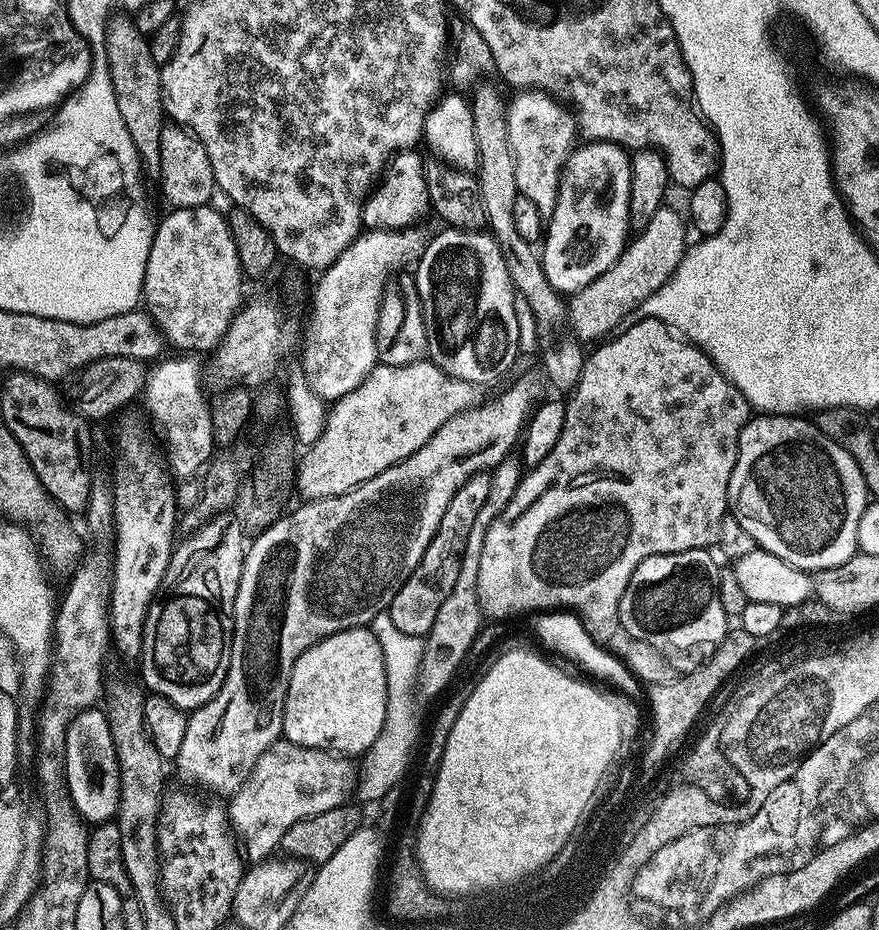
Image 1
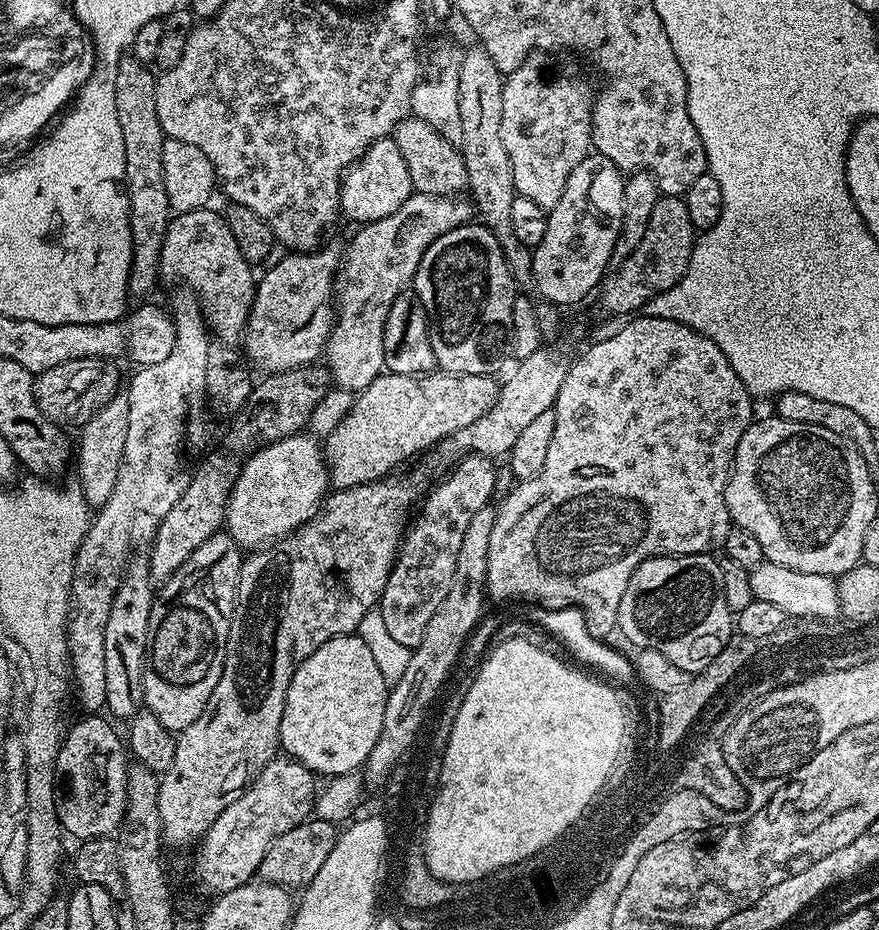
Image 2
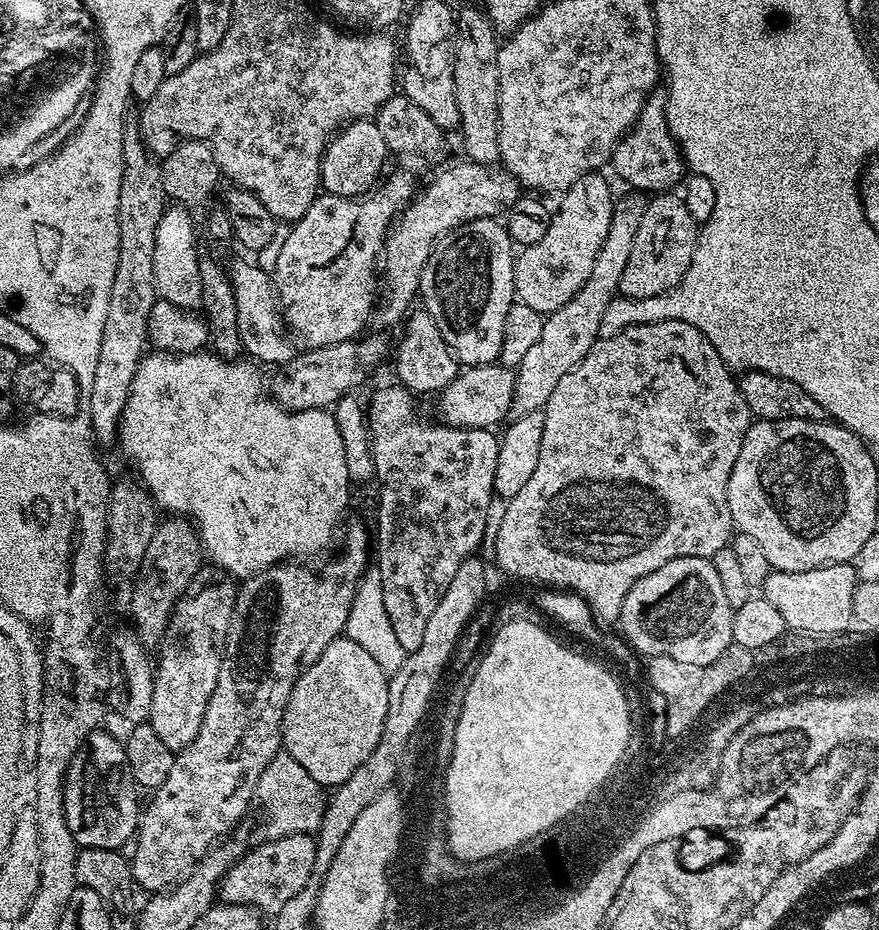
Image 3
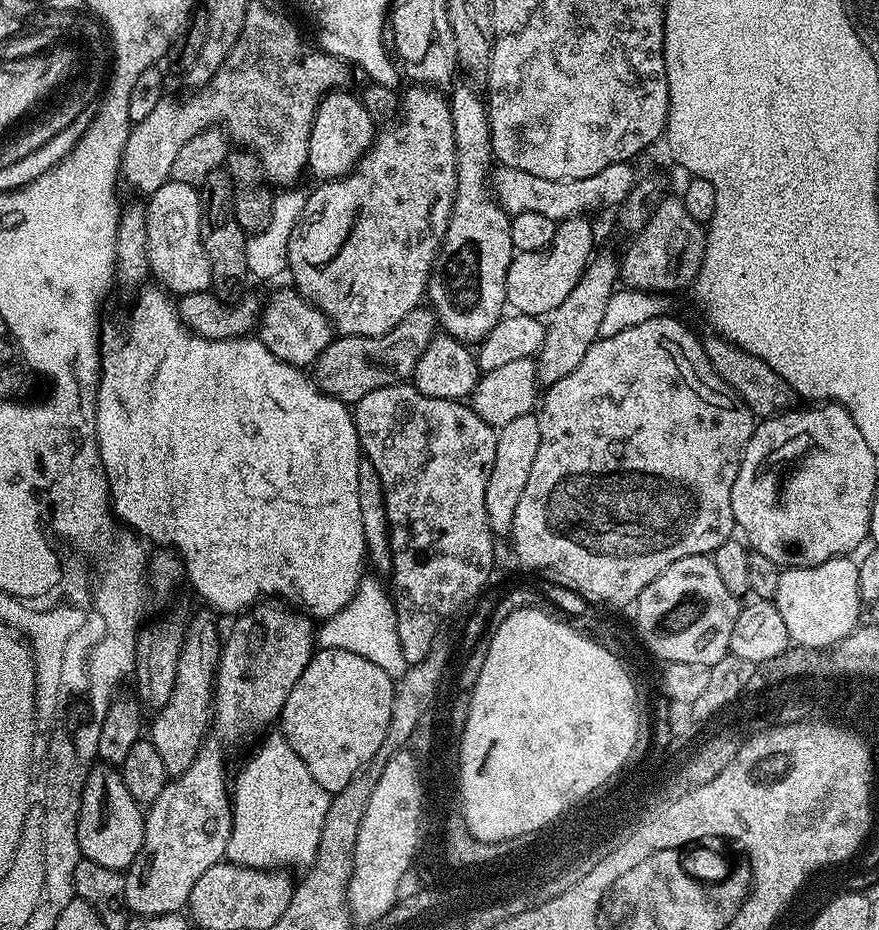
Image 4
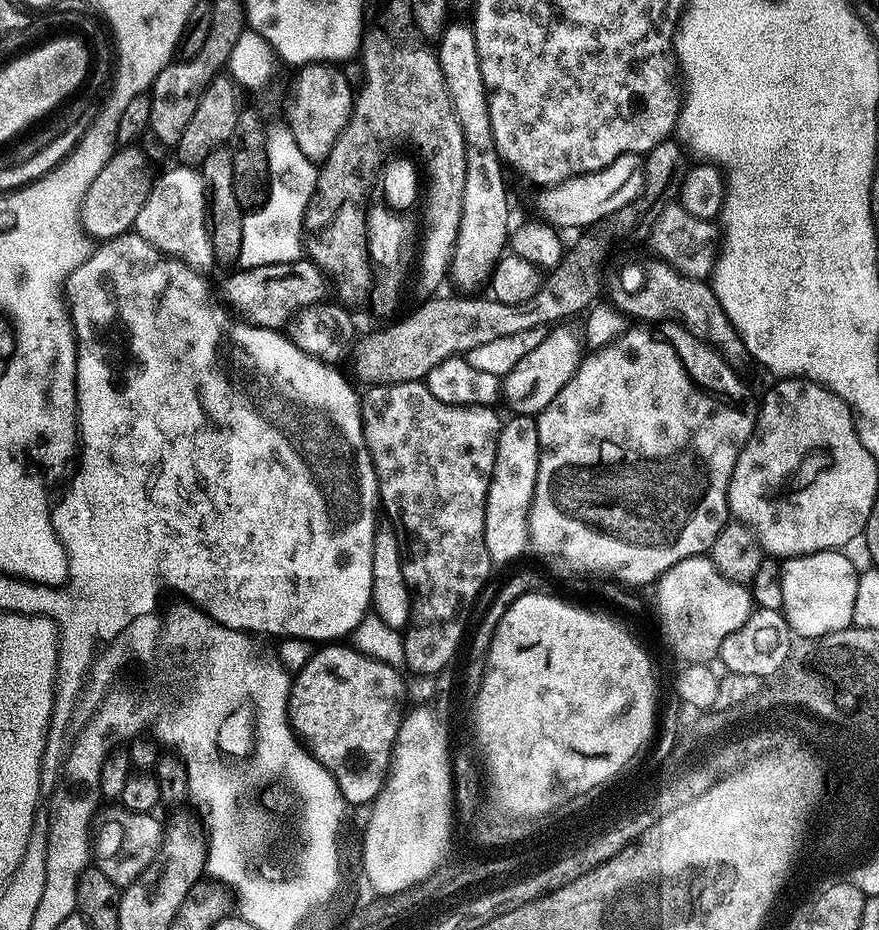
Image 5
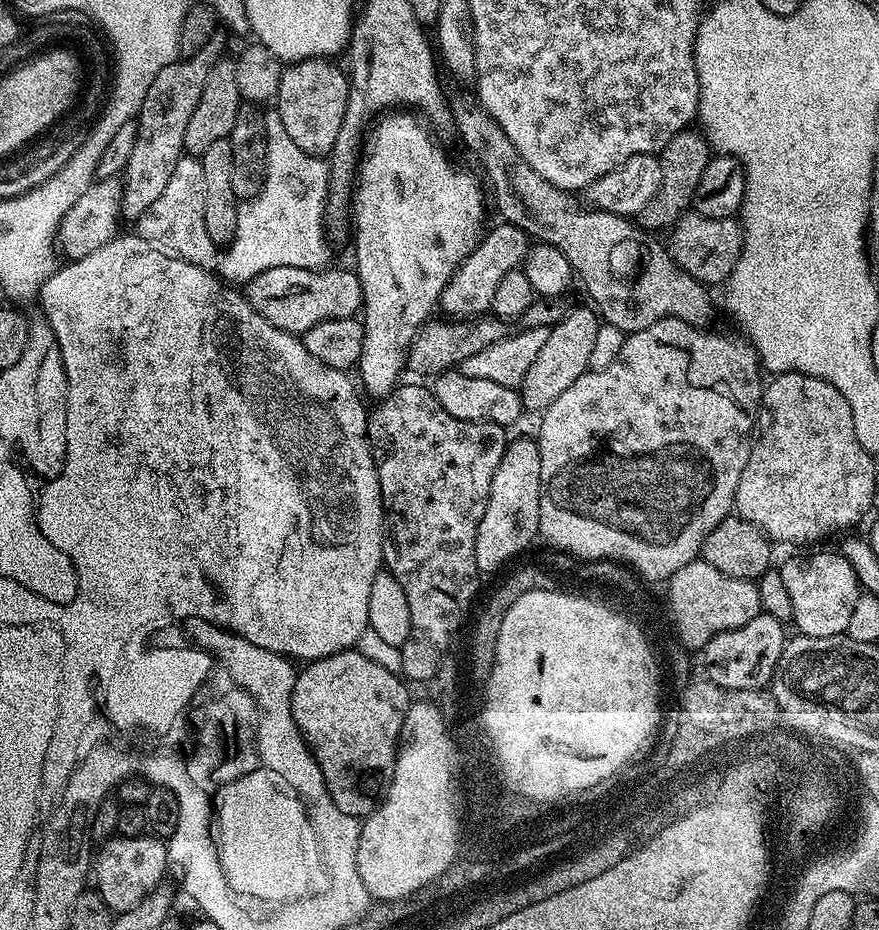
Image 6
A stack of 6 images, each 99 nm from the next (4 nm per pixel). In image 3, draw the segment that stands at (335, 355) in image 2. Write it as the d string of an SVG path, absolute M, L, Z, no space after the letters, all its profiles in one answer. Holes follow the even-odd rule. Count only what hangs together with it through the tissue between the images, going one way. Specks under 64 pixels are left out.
M471 162L463 163L446 169L425 192L424 189L417 191L407 208L401 211L388 229L388 237L384 240L382 253L382 272L383 275L384 272L388 275L388 293L385 296L383 293L382 303L374 312L375 323L380 323L384 328L390 327L391 324L399 325L405 319L409 309L413 307L413 305L411 306L412 299L415 301L420 291L420 275L439 241L443 240L448 233L453 232L455 228L459 228L462 224L468 224L472 220L503 217L508 208L514 206L514 202L522 196L520 181L515 176L511 176L503 167Z

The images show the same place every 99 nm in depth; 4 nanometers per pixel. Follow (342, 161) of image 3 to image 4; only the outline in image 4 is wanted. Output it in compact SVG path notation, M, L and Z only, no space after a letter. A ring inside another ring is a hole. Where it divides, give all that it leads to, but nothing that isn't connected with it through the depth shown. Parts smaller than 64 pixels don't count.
M333 90L320 99L316 107L316 113L312 119L312 129L308 139L308 167L309 173L317 176L317 181L327 182L339 180L341 176L347 176L362 157L368 151L369 145L374 139L374 121L367 110L363 108L363 102L359 95L351 96L348 90Z

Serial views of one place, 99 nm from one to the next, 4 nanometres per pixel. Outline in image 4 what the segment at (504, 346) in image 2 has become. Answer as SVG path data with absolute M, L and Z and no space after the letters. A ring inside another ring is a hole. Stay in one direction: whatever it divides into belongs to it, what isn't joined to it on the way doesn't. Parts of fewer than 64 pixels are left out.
M457 83L451 89L452 96L447 97L450 114L454 122L454 154L456 155L456 197L452 207L452 217L448 229L440 242L440 251L432 264L432 273L428 275L427 303L435 312L439 327L447 335L469 346L486 338L490 330L505 315L504 283L508 267L514 255L510 242L510 217L492 195L490 187L490 169L494 164L492 155L492 131L488 125L488 109L483 95L471 88L473 85Z

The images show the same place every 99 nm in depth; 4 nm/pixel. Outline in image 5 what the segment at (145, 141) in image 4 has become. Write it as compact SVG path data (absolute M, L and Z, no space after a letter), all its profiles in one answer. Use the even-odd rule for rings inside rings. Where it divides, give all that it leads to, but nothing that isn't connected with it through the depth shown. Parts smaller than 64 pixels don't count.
M124 146L117 150L110 162L102 166L98 178L90 182L90 190L86 192L86 198L80 207L80 220L89 237L103 242L133 231L138 210L142 210L146 202L149 187L150 175L148 176L148 168L144 165L143 154L136 146Z

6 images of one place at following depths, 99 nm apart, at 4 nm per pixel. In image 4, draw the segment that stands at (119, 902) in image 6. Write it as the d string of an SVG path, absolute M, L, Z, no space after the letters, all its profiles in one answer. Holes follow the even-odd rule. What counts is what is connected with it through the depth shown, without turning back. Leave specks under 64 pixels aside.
M97 762L89 768L78 818L78 846L83 859L98 862L98 866L126 870L142 848L144 818L142 805L126 790L126 782L113 765Z

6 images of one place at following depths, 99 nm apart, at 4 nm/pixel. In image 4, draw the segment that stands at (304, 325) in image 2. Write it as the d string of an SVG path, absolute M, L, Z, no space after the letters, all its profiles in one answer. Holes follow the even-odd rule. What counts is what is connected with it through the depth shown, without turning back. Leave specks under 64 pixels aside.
M412 86L408 93L403 94L402 103L398 108L398 119L393 128L384 128L375 133L373 142L368 147L368 151L356 167L347 176L341 176L339 180L330 180L321 183L320 188L316 188L312 193L307 193L304 201L304 208L301 210L299 220L293 227L288 242L288 265L287 271L291 274L291 283L295 291L299 292L305 300L309 300L315 308L327 314L333 329L340 336L381 336L406 314L410 314L414 309L421 307L428 290L428 275L432 273L432 264L436 260L436 254L440 251L440 242L443 240L448 223L452 217L452 207L456 197L456 155L454 154L454 122L450 114L450 106L447 99L439 91L427 86Z

